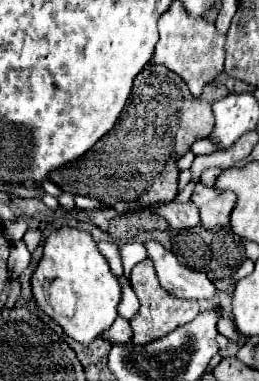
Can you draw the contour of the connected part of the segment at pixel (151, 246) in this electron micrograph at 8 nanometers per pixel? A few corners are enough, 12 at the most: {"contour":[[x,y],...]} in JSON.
{"contour":[[159,241],[143,243],[161,287],[181,299],[211,299],[213,283]]}

